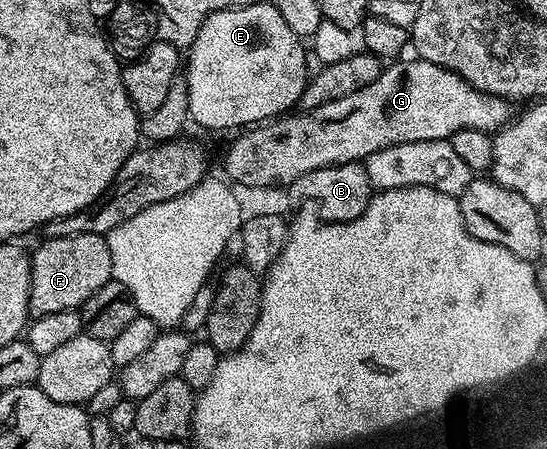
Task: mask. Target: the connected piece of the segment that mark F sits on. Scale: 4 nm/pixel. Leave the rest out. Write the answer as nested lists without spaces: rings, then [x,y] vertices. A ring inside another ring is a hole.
[[[77,234],[42,240],[30,254],[30,312],[37,316],[61,310],[78,310],[104,284],[112,281],[112,256],[105,237]]]

